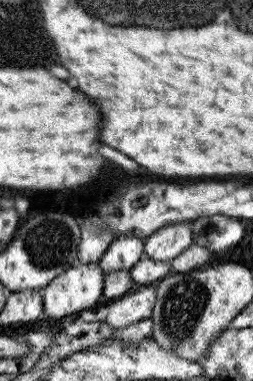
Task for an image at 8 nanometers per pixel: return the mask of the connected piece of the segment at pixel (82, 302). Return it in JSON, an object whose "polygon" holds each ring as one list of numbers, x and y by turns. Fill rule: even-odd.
{"polygon":[[98,262,67,268,42,289,46,318,58,320,71,313,91,311,102,303,105,276]]}

